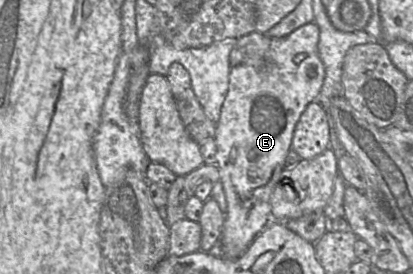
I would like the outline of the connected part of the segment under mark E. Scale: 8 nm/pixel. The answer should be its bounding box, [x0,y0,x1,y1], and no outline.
[213,23,324,257]

